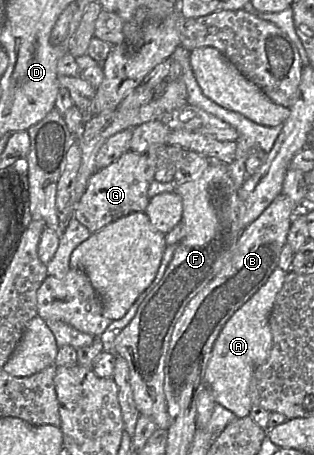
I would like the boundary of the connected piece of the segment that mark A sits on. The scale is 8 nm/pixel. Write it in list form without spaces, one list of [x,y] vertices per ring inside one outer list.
[[[276,268],[266,283],[226,322],[218,335],[205,371],[205,382],[216,403],[234,413],[237,418],[249,415],[253,406],[250,384],[254,370],[268,358],[272,348],[269,317],[287,272]]]

